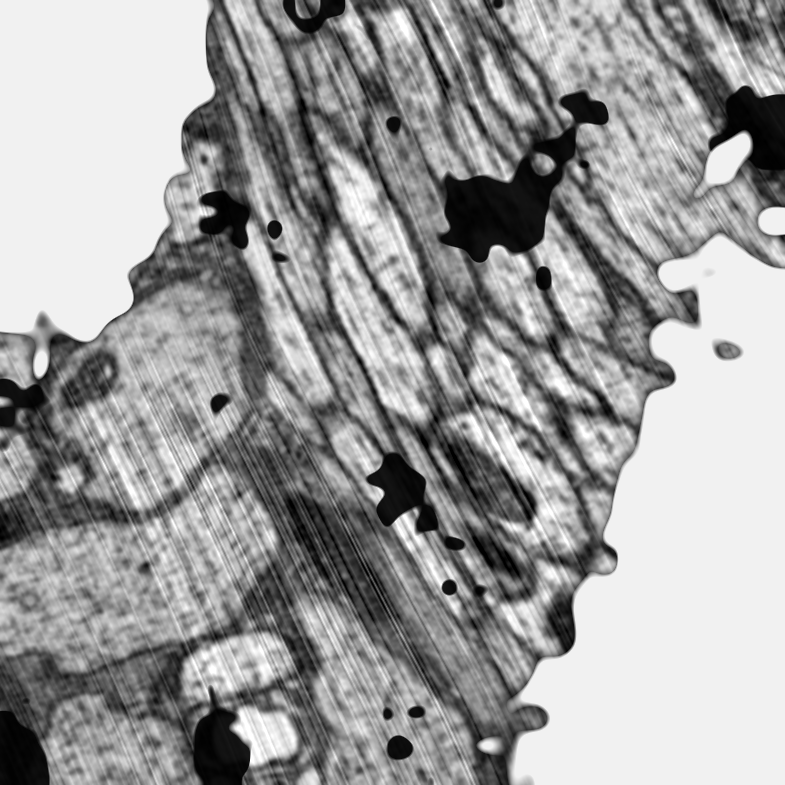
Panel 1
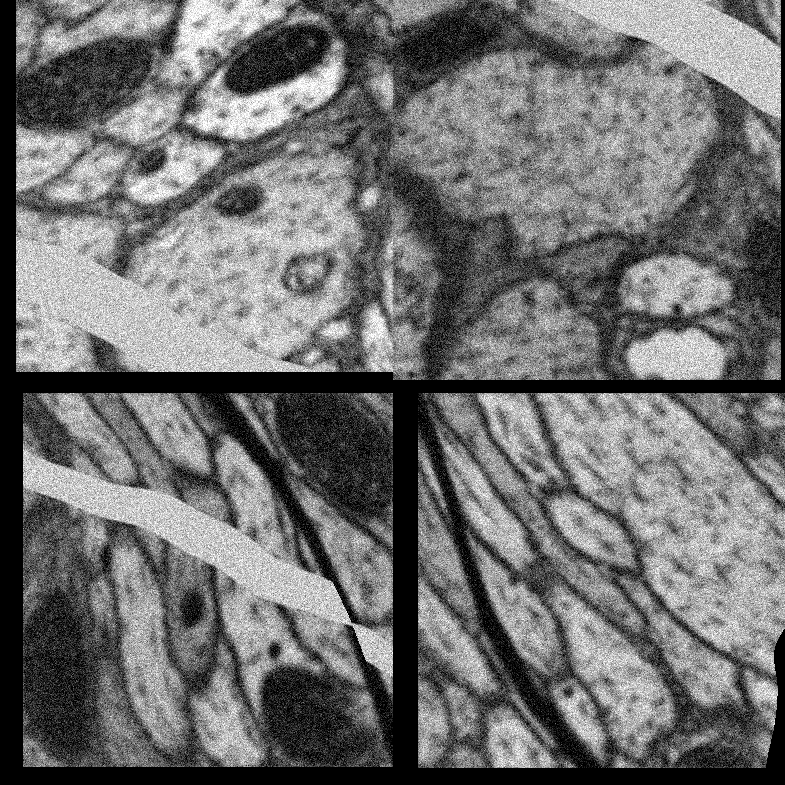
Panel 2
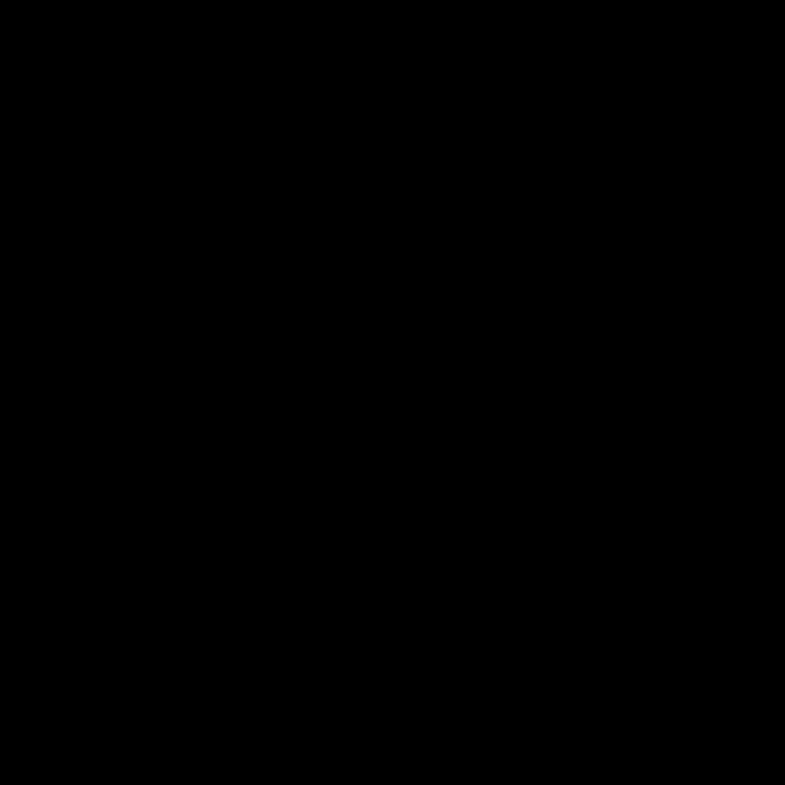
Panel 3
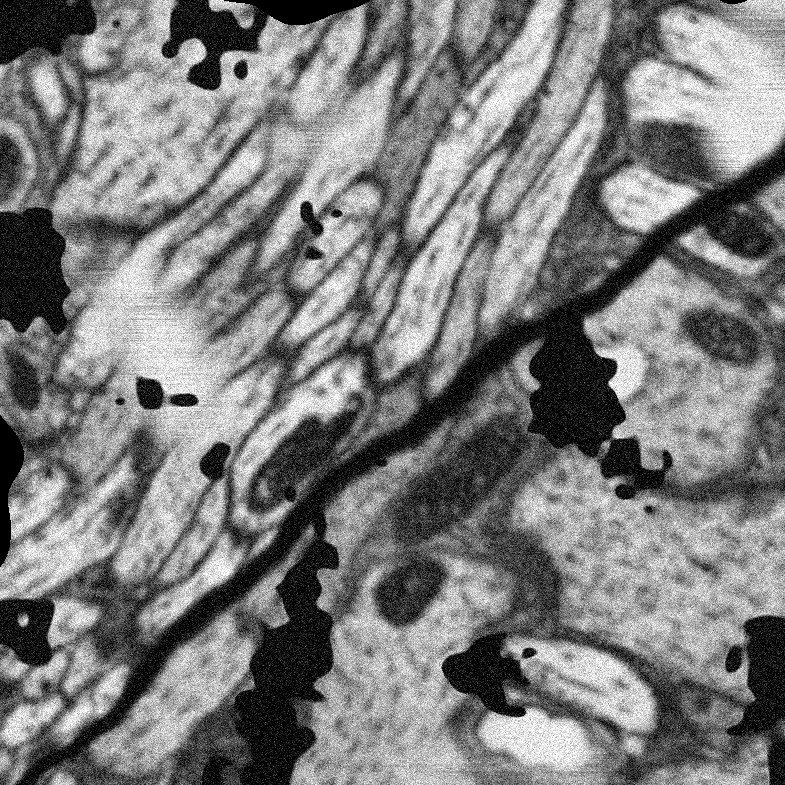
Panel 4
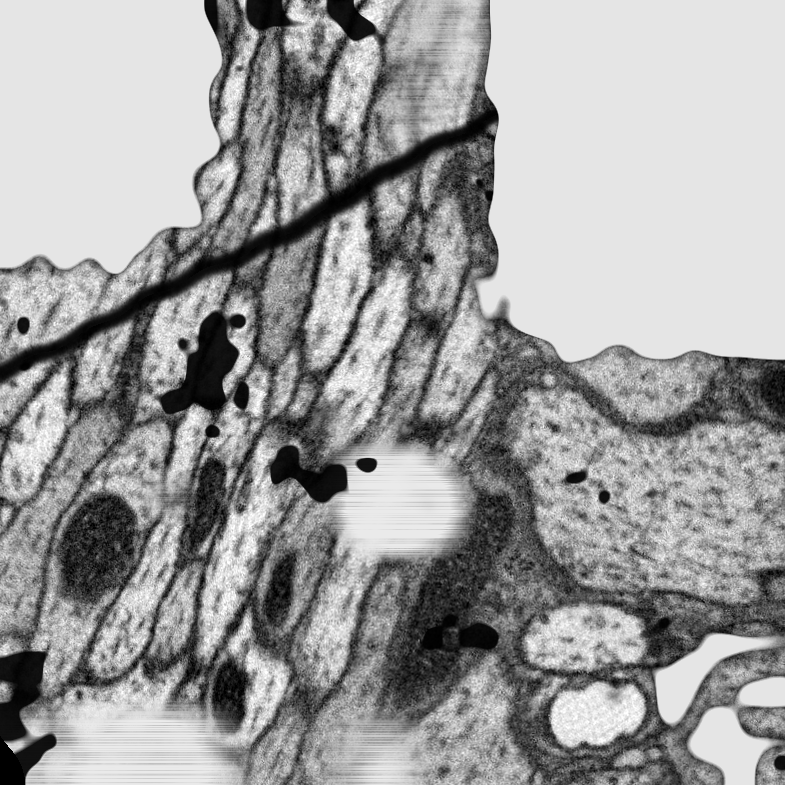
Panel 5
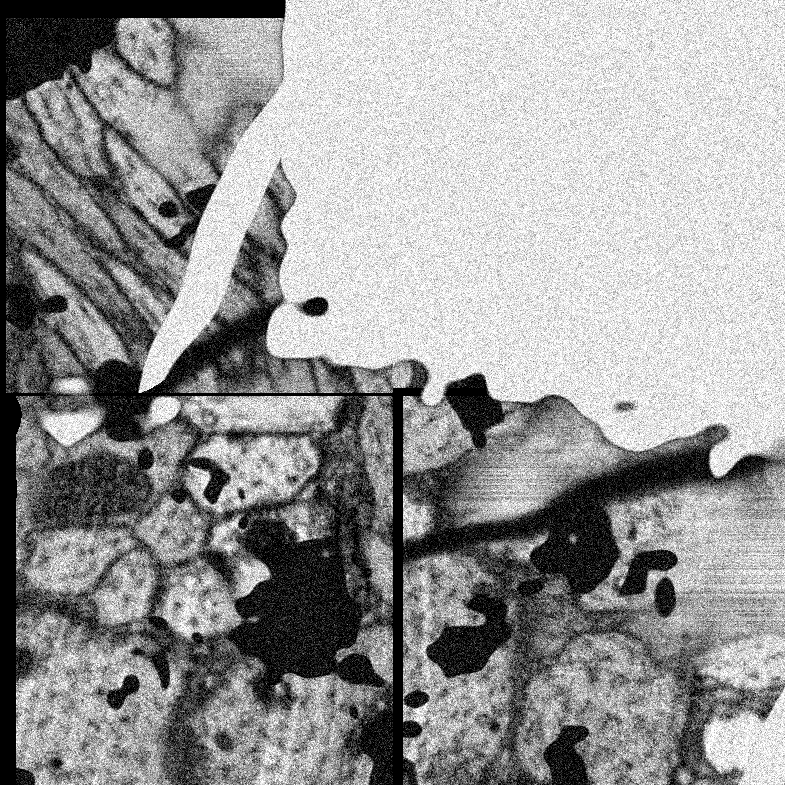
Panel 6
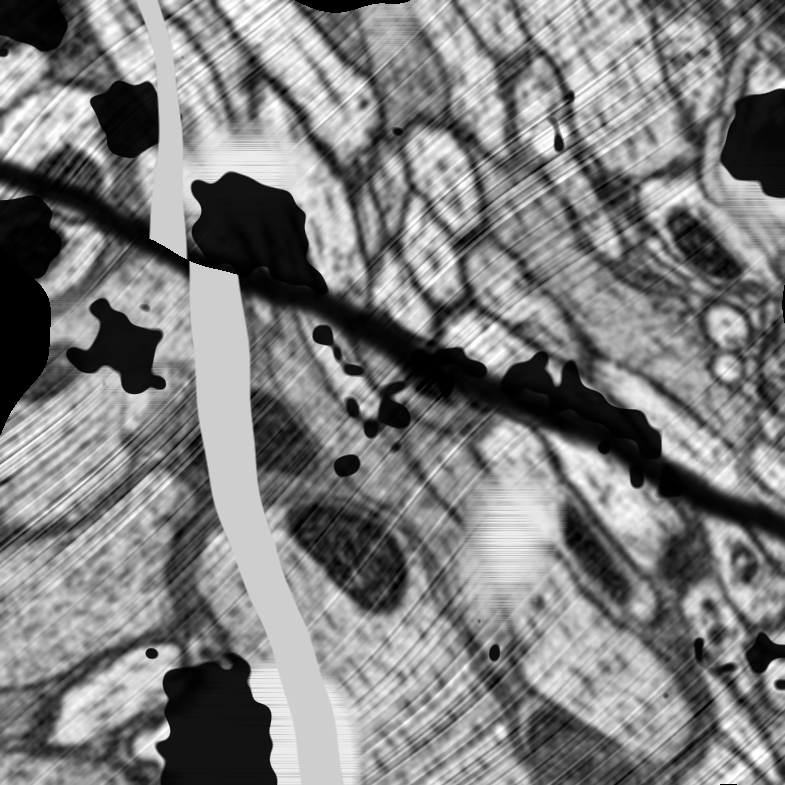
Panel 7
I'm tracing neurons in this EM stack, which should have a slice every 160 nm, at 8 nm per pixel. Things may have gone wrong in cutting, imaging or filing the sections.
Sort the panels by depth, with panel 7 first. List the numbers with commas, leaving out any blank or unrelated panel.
7, 4, 1, 5, 2, 6

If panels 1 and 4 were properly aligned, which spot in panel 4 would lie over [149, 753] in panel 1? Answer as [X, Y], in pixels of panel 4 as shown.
[654, 777]

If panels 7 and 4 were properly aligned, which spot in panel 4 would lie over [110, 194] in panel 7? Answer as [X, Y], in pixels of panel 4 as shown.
[667, 168]

